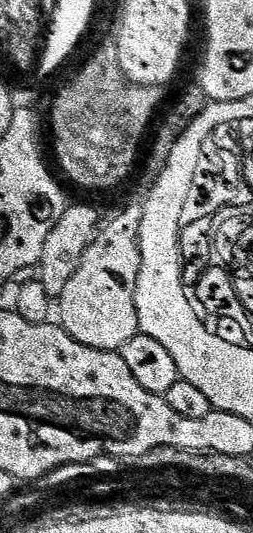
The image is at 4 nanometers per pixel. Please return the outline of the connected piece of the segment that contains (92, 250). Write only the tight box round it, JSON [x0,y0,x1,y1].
[56,205,142,352]

